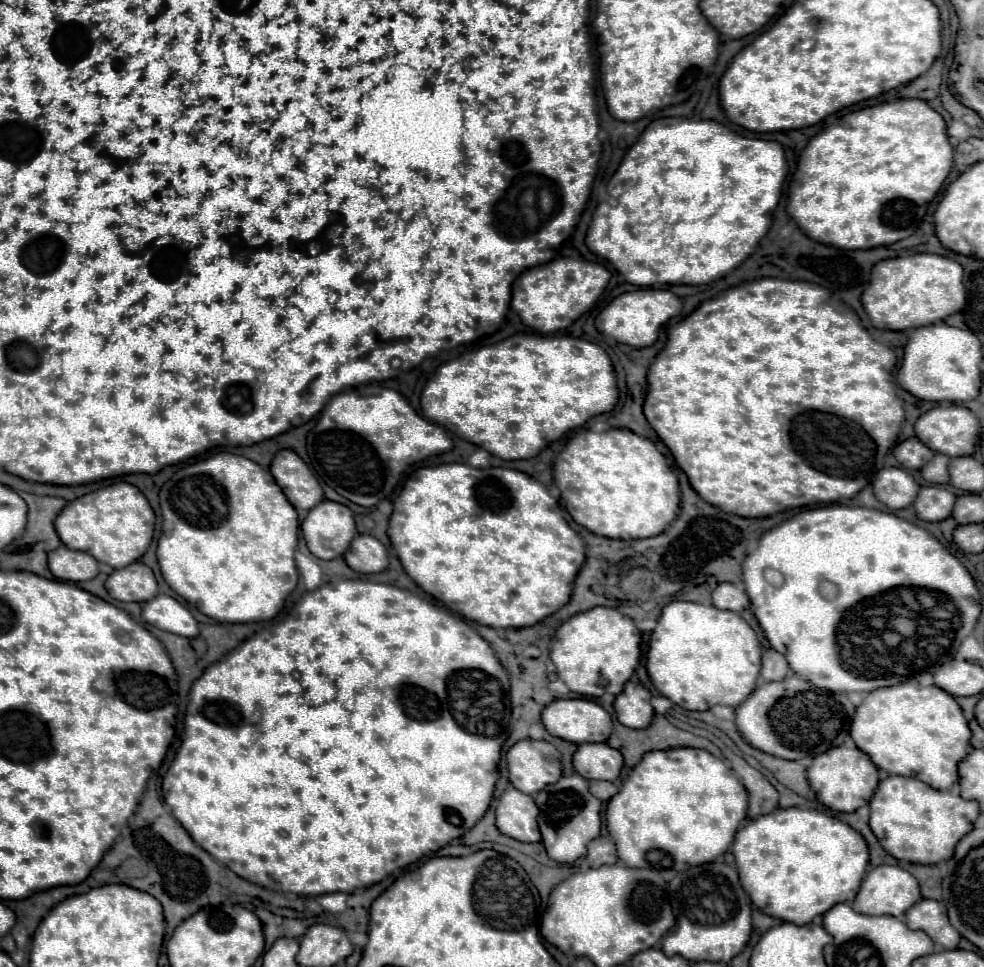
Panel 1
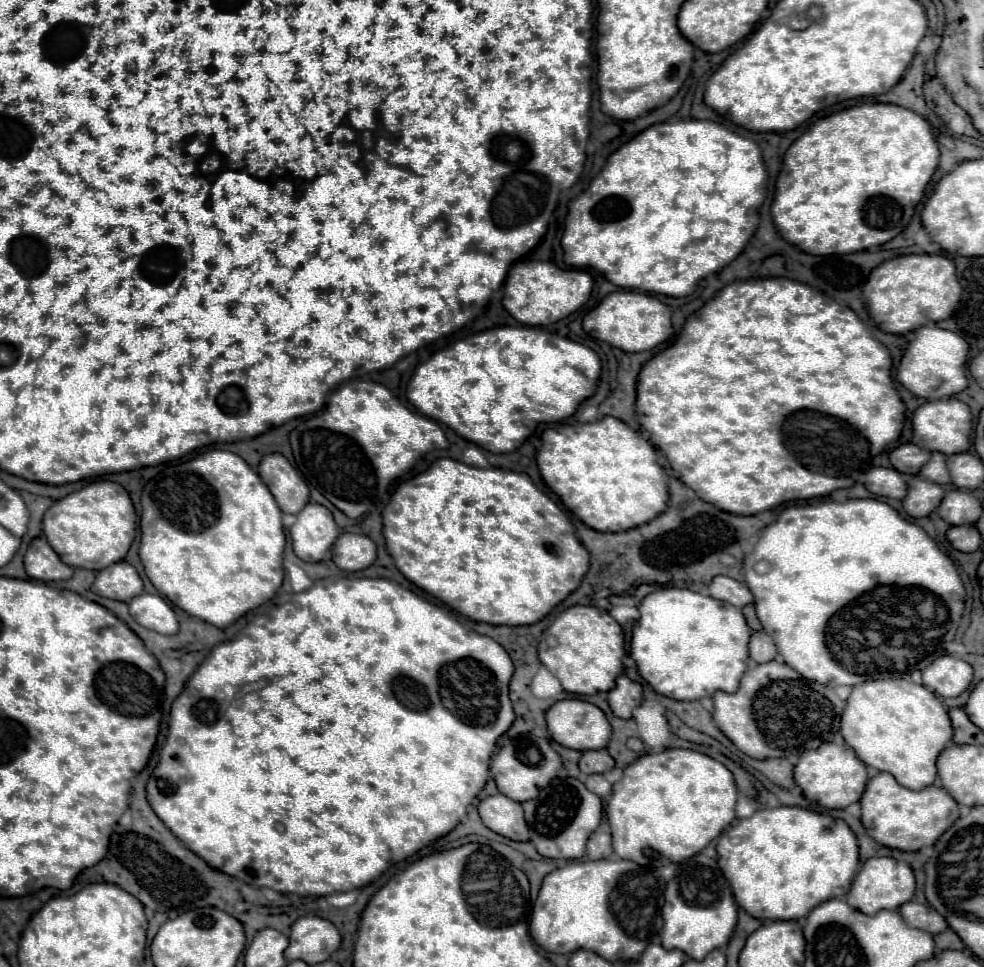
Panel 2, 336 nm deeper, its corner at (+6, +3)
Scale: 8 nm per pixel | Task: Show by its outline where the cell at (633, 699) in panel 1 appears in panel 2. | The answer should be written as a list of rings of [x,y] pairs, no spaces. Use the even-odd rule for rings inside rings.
[[[626,675],[618,677],[616,687],[608,693],[608,705],[620,719],[630,719],[632,711],[642,703],[640,683],[628,679]]]

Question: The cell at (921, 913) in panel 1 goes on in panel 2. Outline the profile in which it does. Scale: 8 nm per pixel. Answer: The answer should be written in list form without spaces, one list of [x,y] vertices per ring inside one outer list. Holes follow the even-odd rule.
[[[908,901],[908,903],[904,903],[900,907],[900,915],[906,921],[906,925],[918,927],[918,929],[928,931],[932,935],[938,935],[938,933],[948,929],[946,919],[942,919],[942,915],[938,915],[938,911],[934,907],[930,907],[930,905]]]

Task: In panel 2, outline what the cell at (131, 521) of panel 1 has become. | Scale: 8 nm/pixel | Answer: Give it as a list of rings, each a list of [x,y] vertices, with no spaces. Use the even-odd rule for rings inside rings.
[[[96,481],[58,499],[44,513],[44,535],[66,565],[98,571],[126,557],[136,537],[136,511],[122,485]]]

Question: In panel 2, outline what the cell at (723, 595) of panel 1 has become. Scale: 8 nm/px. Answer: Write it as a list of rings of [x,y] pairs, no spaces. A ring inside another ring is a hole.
[[[726,575],[714,577],[708,589],[710,589],[710,597],[714,597],[718,601],[726,601],[734,607],[744,607],[754,601],[750,589],[744,583],[732,579],[732,577],[726,577]]]

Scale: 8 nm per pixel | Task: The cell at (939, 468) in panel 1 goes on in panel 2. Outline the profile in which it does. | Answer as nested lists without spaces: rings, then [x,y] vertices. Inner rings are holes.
[[[932,453],[930,461],[922,467],[920,477],[928,479],[932,483],[938,483],[938,485],[950,483],[950,473],[946,469],[946,457],[942,453]]]

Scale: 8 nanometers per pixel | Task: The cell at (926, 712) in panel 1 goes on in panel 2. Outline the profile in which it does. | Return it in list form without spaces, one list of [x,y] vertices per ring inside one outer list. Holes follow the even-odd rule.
[[[904,679],[866,681],[854,687],[842,713],[840,733],[866,765],[892,773],[898,783],[914,791],[934,783],[936,759],[954,735],[940,699],[928,687]]]

